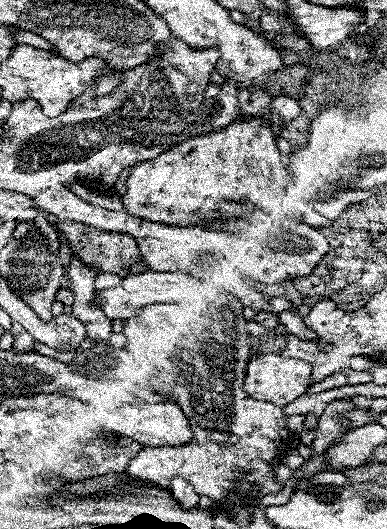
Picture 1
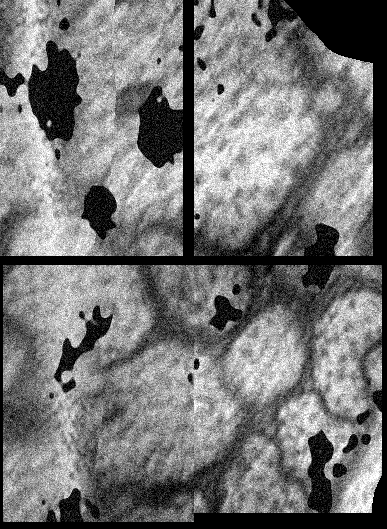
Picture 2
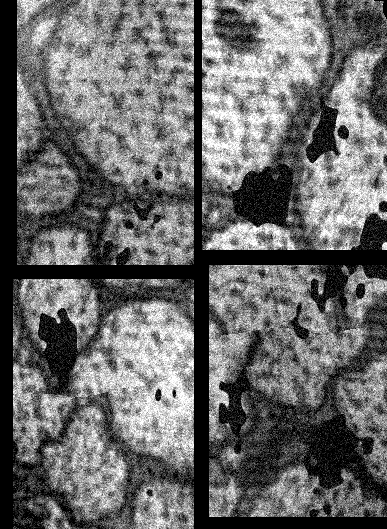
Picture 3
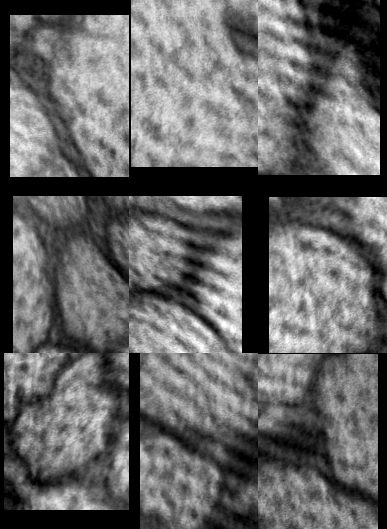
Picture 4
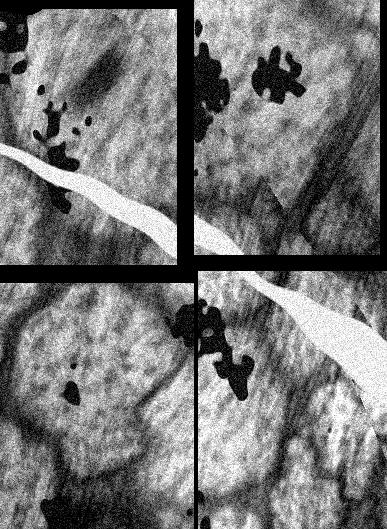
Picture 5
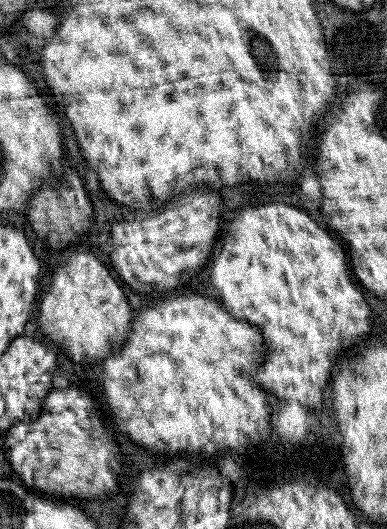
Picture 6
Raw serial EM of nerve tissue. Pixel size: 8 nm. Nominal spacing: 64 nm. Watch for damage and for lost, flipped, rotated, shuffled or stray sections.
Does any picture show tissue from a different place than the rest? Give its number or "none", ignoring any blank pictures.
1

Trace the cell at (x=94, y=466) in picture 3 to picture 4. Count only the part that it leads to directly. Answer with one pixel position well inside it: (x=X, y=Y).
(x=63, y=431)

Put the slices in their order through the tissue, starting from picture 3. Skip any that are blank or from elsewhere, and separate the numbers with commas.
3, 5, 4, 2, 6

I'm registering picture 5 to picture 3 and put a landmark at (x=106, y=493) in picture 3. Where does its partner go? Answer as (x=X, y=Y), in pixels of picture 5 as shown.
(x=288, y=524)

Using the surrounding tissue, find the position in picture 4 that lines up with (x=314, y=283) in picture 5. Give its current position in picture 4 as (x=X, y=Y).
(x=85, y=268)

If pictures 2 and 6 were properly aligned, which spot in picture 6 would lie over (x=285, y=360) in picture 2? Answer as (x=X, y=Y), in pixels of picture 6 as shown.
(x=60, y=304)

